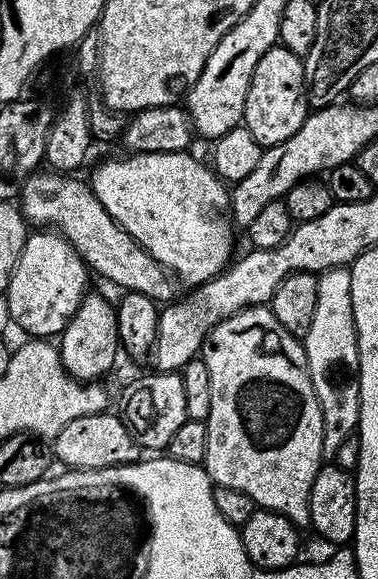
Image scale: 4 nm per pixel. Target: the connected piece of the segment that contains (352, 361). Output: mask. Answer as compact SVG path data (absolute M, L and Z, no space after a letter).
M346 267L331 268L319 276L317 310L302 346L307 351L307 369L323 415L323 455L335 458L359 427L359 343L353 318L351 274Z

